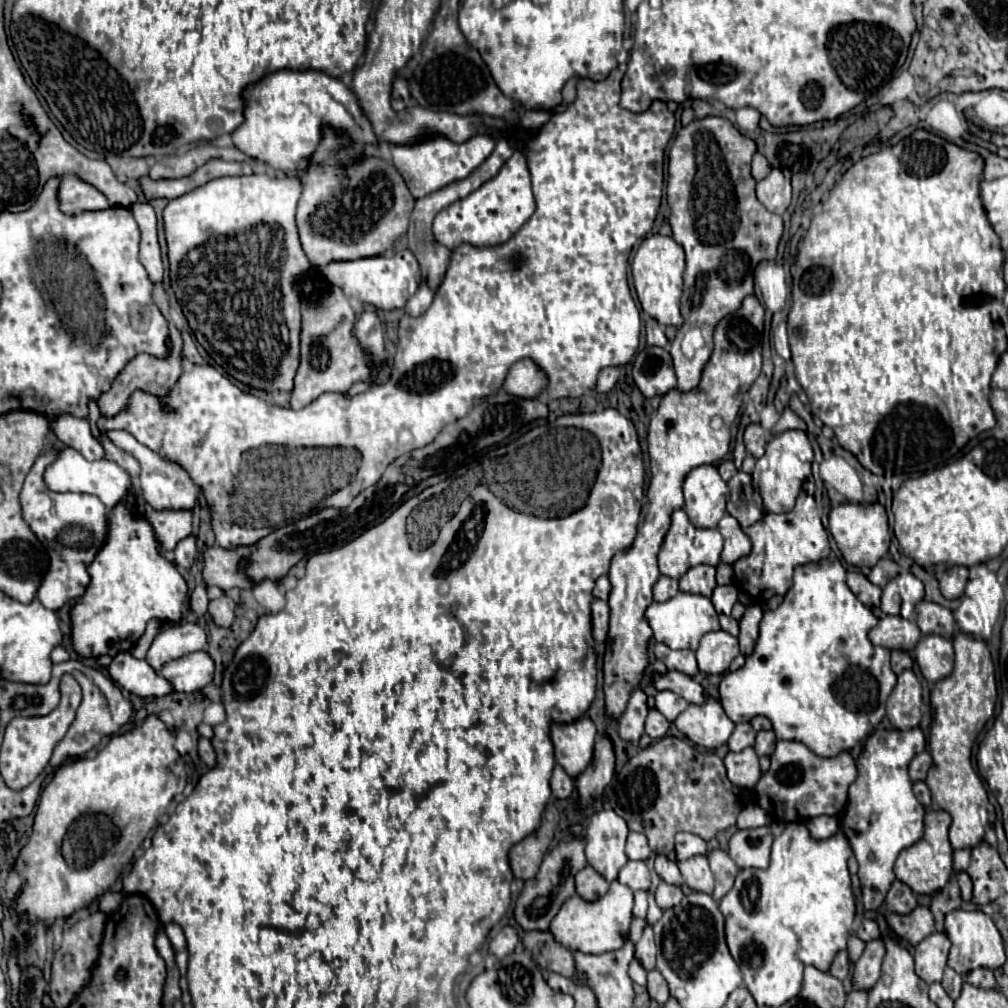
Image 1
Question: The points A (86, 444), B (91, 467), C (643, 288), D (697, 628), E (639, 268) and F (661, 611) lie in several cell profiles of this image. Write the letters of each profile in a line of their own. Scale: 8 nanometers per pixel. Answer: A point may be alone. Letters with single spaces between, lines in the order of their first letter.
A
B
C E
D F

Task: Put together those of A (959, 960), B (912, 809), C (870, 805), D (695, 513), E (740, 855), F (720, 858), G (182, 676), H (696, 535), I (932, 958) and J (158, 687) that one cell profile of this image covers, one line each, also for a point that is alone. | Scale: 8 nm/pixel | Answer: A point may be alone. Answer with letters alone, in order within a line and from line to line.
A
B C
D
E
F
G
H
I
J

